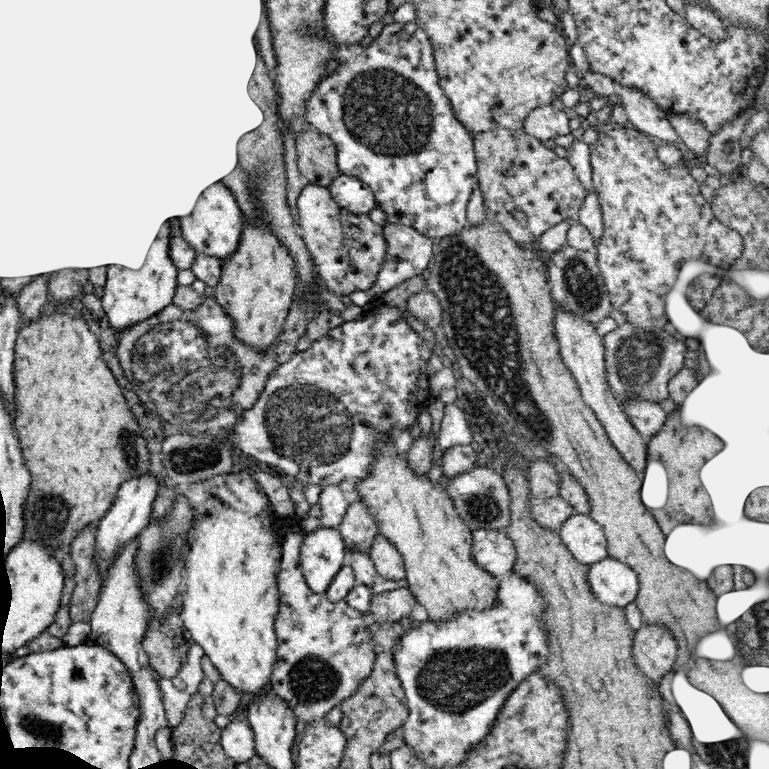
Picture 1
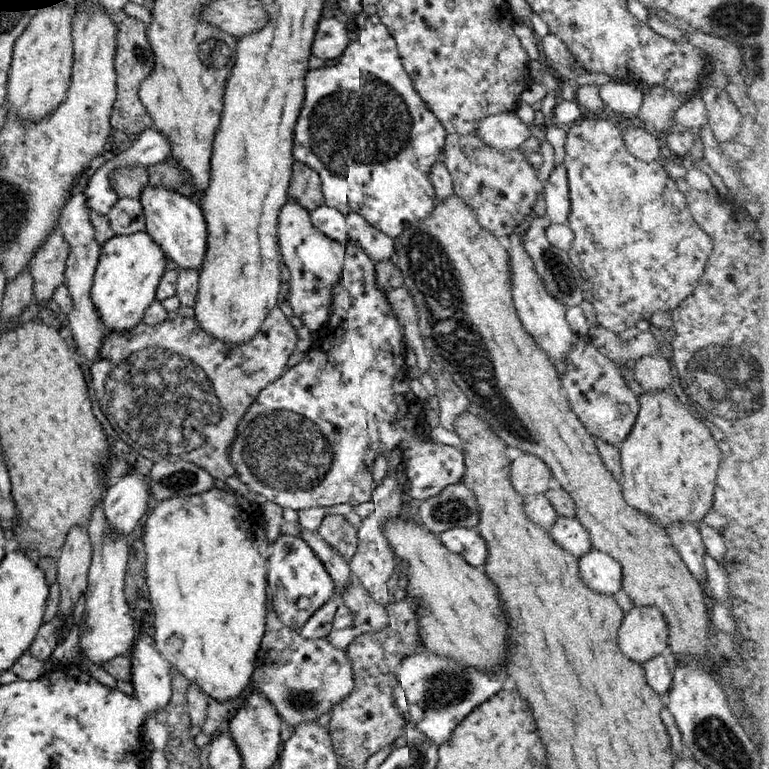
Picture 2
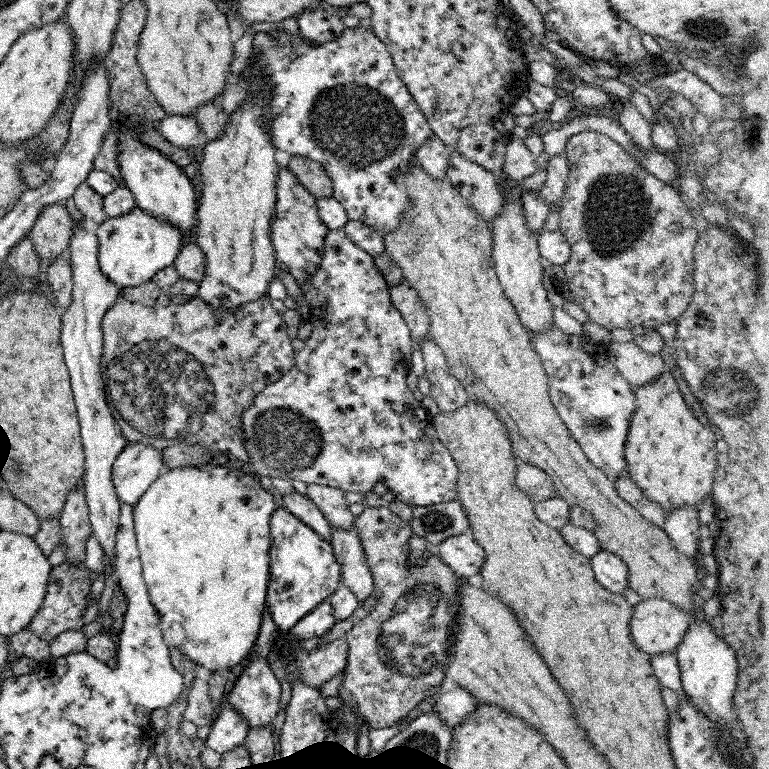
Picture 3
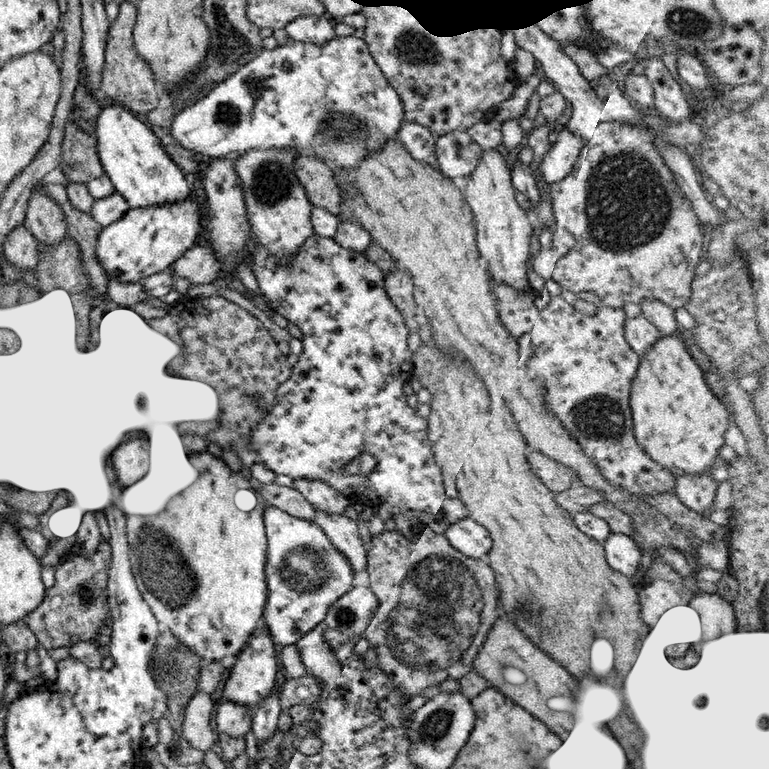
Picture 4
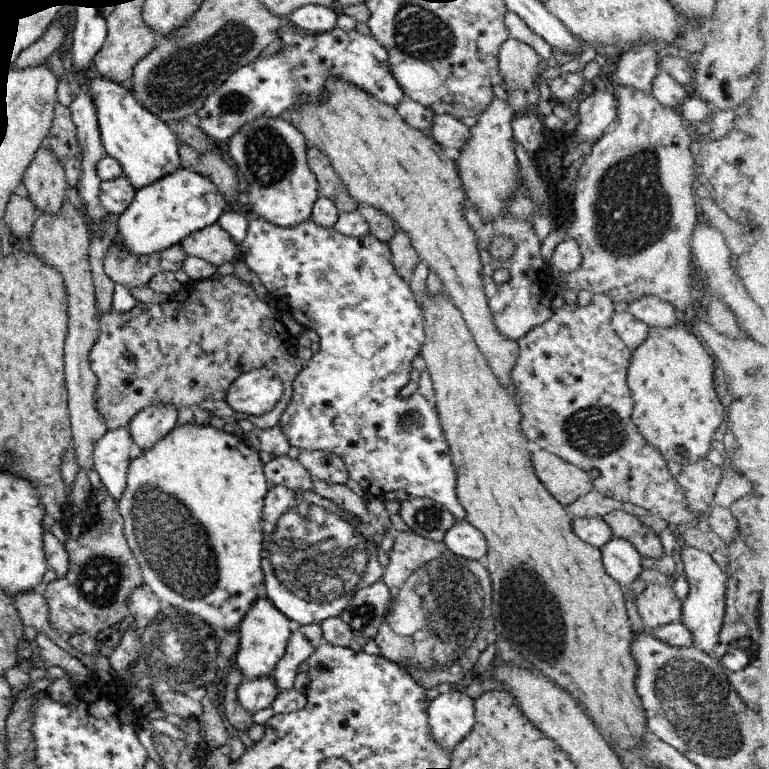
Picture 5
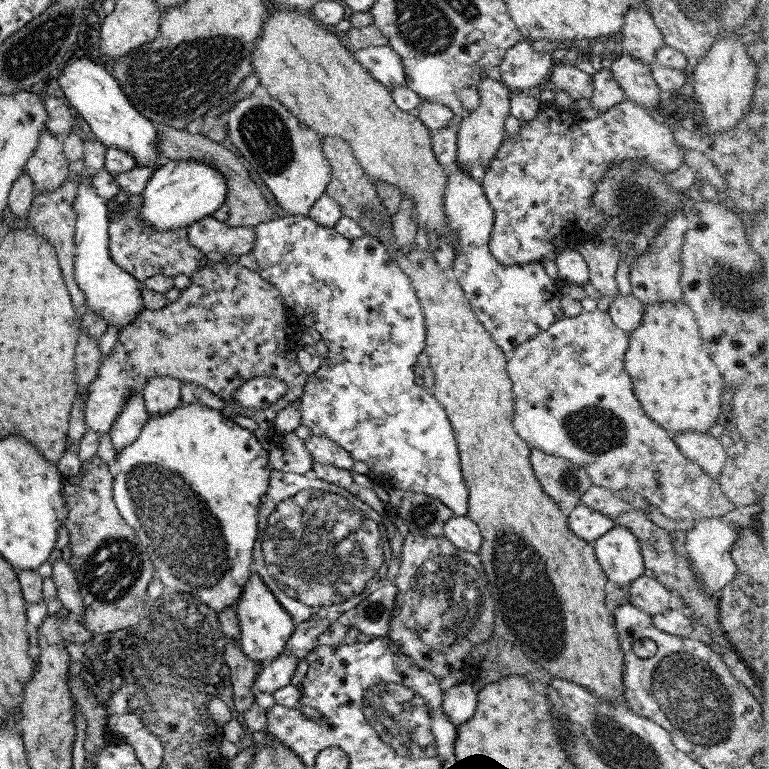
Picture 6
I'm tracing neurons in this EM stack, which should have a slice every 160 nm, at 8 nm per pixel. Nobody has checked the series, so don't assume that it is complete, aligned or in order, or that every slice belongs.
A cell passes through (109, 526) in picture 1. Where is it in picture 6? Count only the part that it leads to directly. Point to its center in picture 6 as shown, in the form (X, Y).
(161, 395)

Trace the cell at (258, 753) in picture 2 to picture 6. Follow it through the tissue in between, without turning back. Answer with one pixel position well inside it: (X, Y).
(264, 628)

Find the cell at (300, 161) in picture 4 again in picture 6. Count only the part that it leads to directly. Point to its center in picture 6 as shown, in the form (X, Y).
(547, 591)

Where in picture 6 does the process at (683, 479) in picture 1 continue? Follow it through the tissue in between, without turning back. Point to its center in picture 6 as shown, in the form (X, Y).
(675, 383)

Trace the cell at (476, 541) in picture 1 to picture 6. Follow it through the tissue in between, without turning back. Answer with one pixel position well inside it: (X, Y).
(465, 536)

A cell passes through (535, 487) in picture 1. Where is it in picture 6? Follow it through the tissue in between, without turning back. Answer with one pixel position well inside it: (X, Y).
(564, 482)

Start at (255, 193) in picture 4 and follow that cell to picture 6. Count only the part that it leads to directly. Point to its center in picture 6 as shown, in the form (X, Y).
(287, 157)

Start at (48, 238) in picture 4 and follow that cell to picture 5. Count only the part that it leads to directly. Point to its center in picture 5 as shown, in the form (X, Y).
(44, 180)

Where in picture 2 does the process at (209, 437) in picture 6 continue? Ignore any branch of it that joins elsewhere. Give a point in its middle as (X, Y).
(205, 555)

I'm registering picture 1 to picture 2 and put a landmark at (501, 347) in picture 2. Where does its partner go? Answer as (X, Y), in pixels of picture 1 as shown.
(523, 345)

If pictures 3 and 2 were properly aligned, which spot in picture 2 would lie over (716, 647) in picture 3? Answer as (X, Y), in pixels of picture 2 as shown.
(716, 636)

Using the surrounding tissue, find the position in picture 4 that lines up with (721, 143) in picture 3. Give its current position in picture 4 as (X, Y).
(726, 133)

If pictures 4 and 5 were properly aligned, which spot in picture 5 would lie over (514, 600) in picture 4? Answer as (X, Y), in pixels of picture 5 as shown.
(509, 610)

